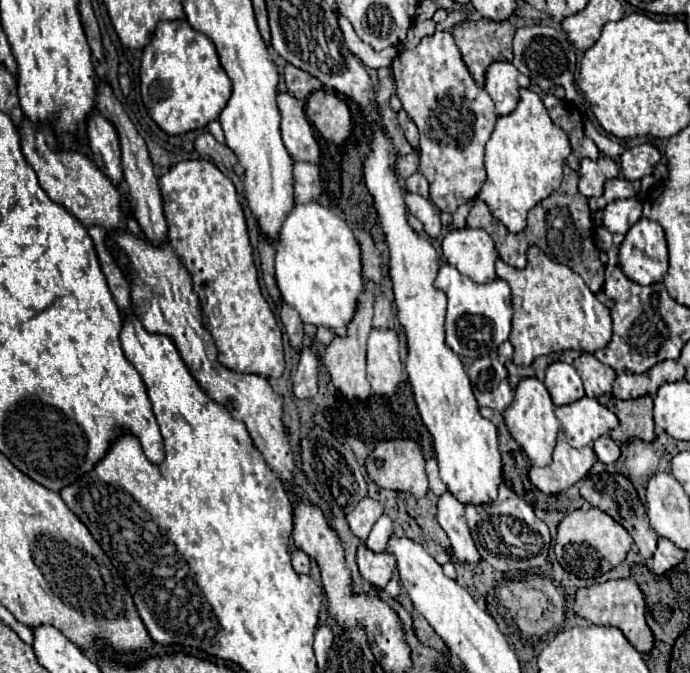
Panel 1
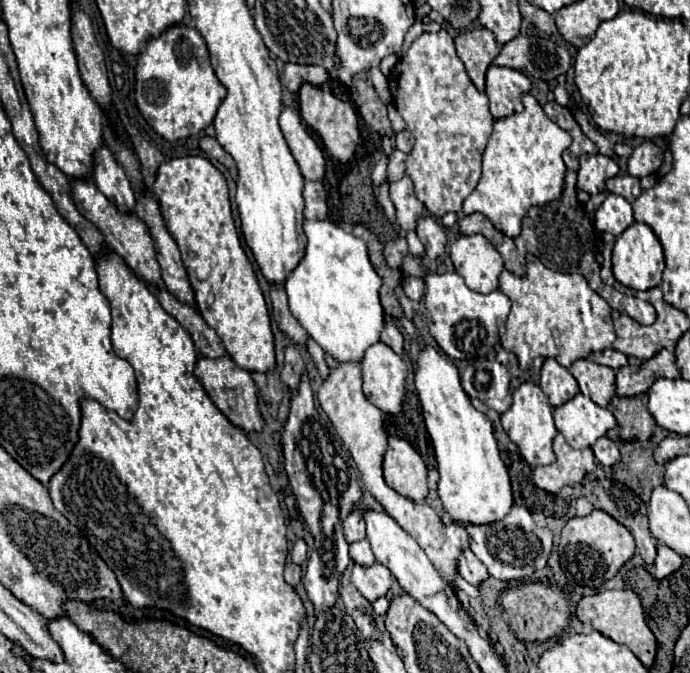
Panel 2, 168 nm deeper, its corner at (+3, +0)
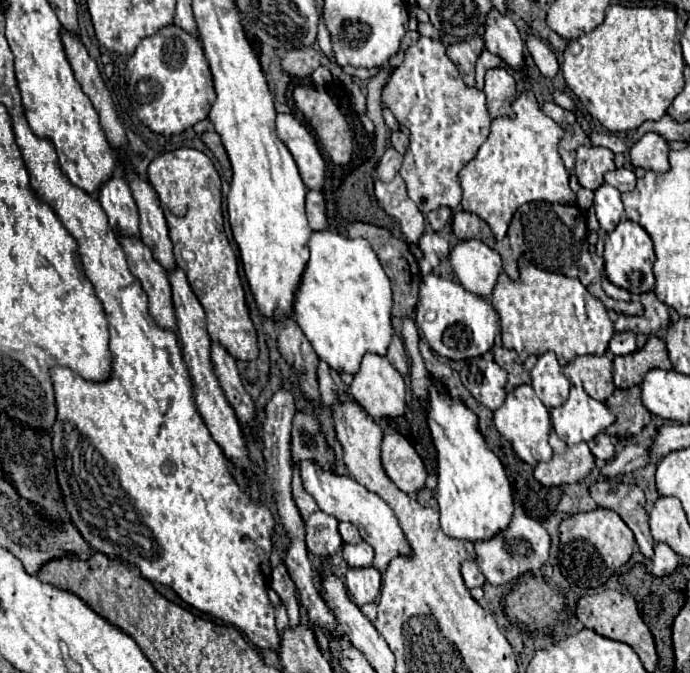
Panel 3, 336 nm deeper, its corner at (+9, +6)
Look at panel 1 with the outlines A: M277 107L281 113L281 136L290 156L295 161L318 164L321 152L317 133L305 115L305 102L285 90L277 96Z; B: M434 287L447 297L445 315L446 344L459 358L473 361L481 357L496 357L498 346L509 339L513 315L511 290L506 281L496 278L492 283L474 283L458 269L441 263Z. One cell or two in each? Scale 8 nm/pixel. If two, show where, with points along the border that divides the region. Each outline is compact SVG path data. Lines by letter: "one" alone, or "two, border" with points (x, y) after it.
A: one
B: one

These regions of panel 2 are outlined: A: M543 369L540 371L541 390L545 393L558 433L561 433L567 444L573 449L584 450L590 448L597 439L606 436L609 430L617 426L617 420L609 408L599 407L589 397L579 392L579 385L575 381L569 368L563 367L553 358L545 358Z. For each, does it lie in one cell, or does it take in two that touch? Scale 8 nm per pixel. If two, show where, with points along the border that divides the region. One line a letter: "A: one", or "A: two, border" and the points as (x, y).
A: two, border (579, 393), (565, 402), (552, 408)

